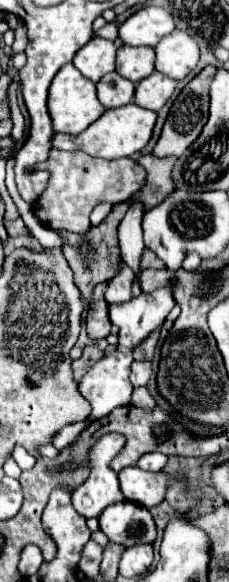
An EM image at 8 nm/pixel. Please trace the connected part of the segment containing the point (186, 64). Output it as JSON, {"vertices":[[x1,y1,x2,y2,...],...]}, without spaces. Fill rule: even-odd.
{"vertices":[[172,31,158,43,156,47,156,71,172,77,172,79,184,79,200,59,200,49,194,37,190,37,186,31]]}

